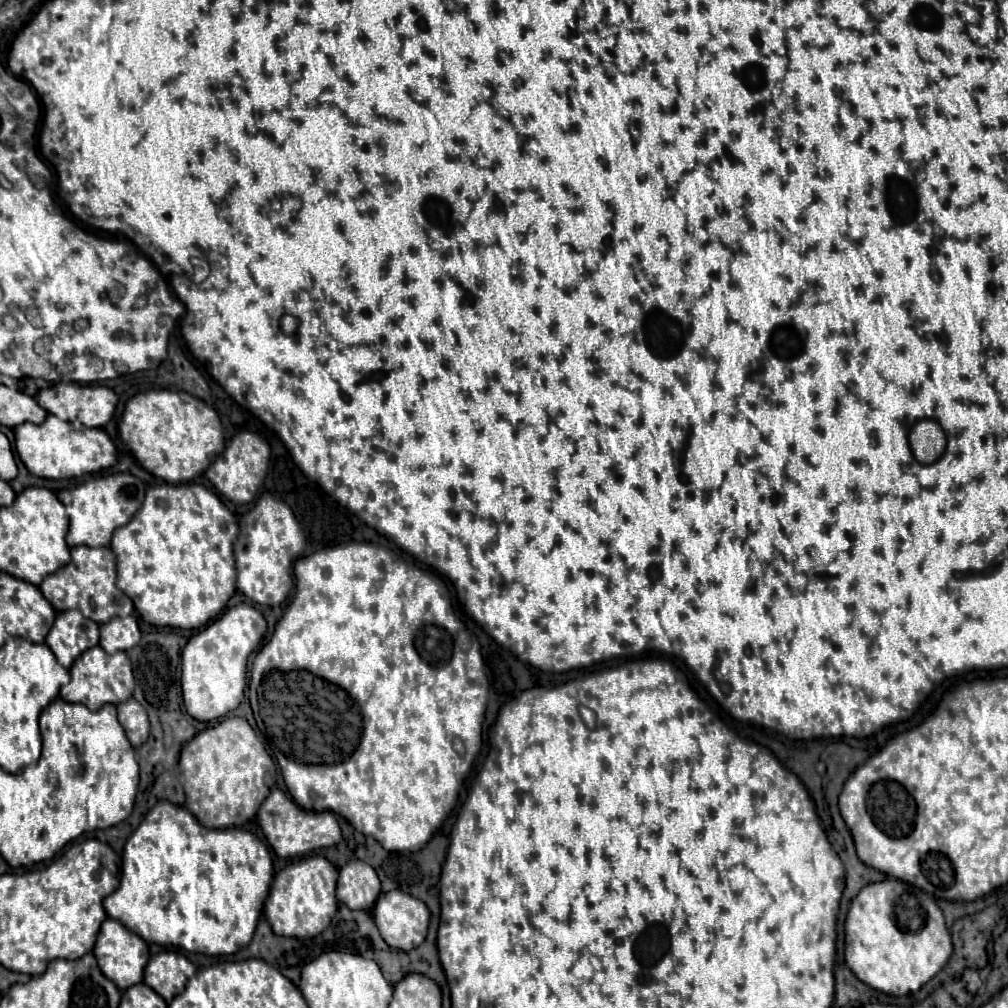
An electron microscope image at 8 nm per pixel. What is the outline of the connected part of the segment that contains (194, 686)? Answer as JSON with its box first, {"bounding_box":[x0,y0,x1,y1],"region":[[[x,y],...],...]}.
{"bounding_box":[182,604,266,722],"region":[[[238,604],[230,610],[226,610],[220,620],[212,620],[204,630],[194,634],[188,644],[182,650],[182,698],[184,698],[184,708],[186,712],[200,722],[212,722],[222,718],[224,714],[236,710],[244,698],[246,690],[246,672],[248,672],[248,656],[260,646],[262,638],[266,634],[266,620],[264,616],[248,604]]]}

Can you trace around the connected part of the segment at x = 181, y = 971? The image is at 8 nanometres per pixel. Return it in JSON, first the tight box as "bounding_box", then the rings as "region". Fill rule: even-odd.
{"bounding_box":[144,952,196,1002],"region":[[[160,952],[150,958],[146,972],[144,972],[144,984],[154,988],[166,1002],[170,1002],[182,988],[186,986],[186,980],[196,974],[196,966],[180,952]]]}

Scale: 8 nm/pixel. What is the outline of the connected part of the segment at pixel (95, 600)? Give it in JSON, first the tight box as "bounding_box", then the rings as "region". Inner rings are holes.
{"bounding_box":[40,546,134,624],"region":[[[76,546],[70,550],[72,562],[54,574],[46,576],[40,584],[40,592],[52,604],[56,612],[80,610],[86,618],[96,624],[104,624],[114,616],[130,616],[134,614],[132,600],[116,588],[116,558],[110,548],[88,548]]]}

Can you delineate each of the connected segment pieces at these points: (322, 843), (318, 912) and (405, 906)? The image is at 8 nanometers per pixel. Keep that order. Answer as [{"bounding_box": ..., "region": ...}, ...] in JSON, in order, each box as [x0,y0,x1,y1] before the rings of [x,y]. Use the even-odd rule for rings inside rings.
[{"bounding_box":[258,788,342,858],"region":[[[274,788],[270,796],[262,802],[258,810],[260,828],[280,858],[304,856],[316,848],[330,848],[342,840],[340,826],[332,812],[308,812],[300,808],[292,798],[288,798],[280,788]]]},{"bounding_box":[264,856,338,938],"region":[[[306,856],[280,870],[264,904],[264,916],[270,922],[274,934],[288,938],[314,938],[322,934],[330,926],[330,920],[338,910],[334,892],[336,880],[338,870],[324,856]]]},{"bounding_box":[372,890,430,952],"region":[[[392,890],[378,898],[372,918],[390,948],[410,952],[424,942],[430,912],[422,900]]]}]

